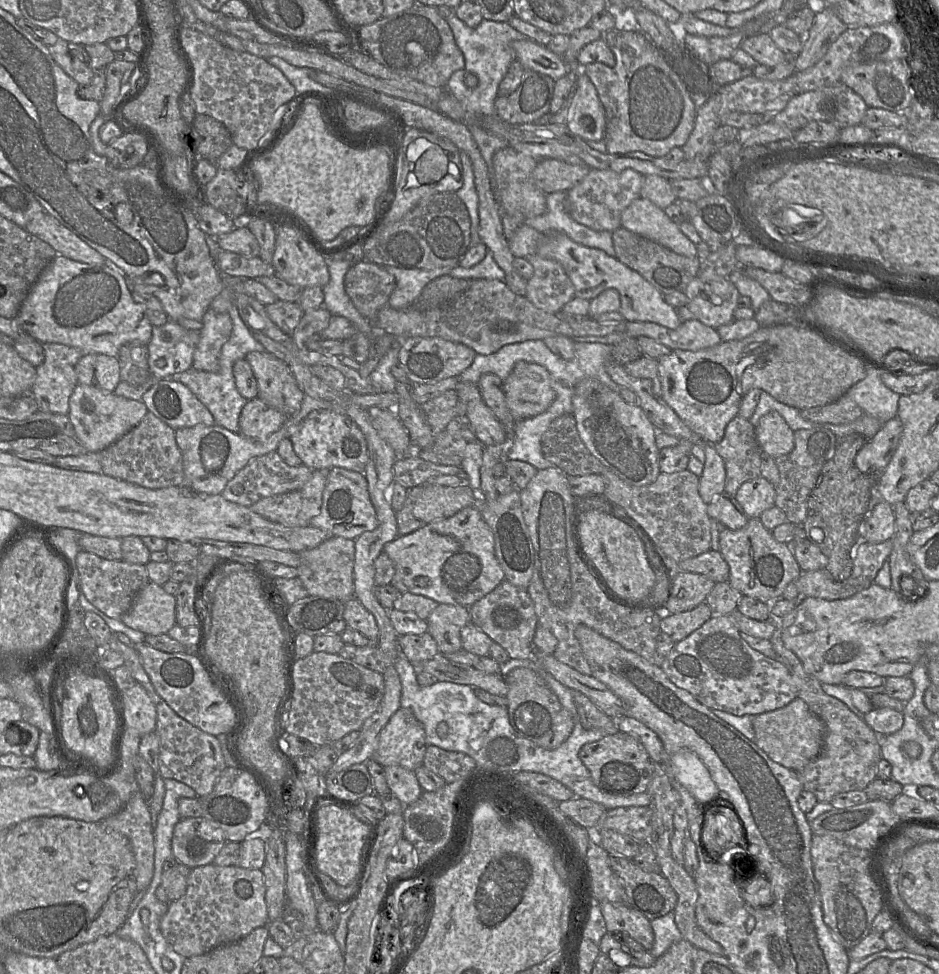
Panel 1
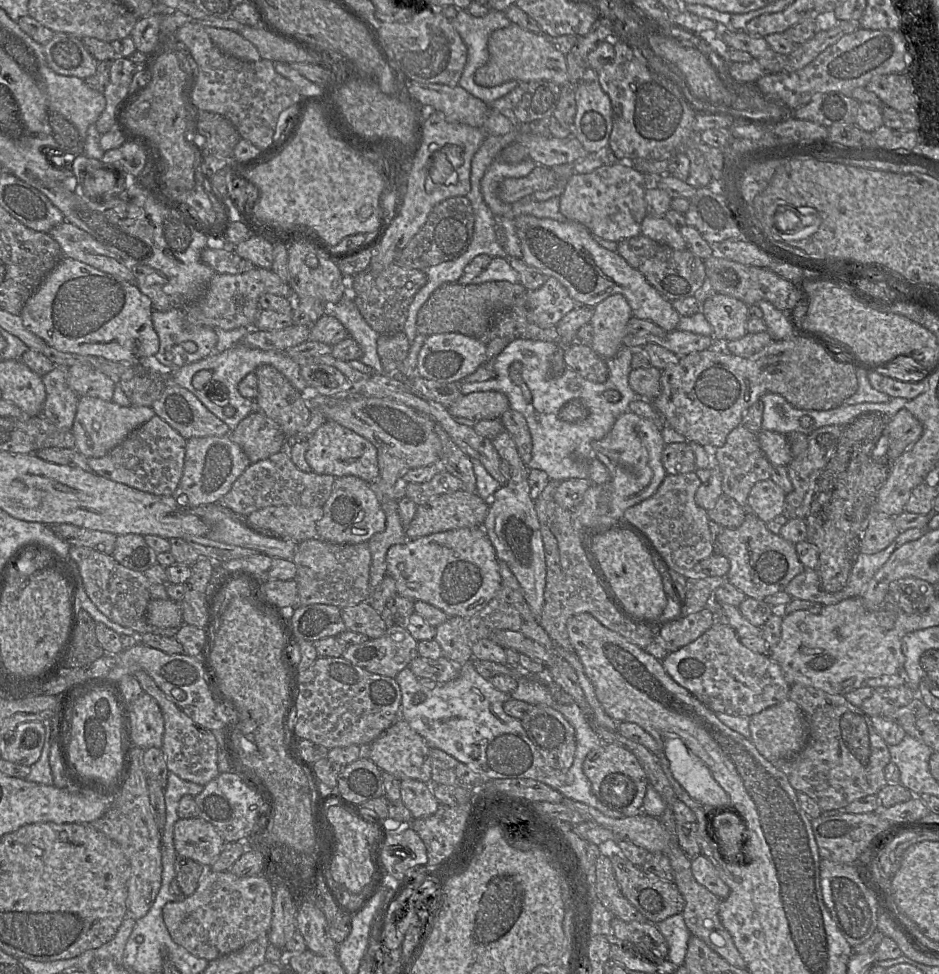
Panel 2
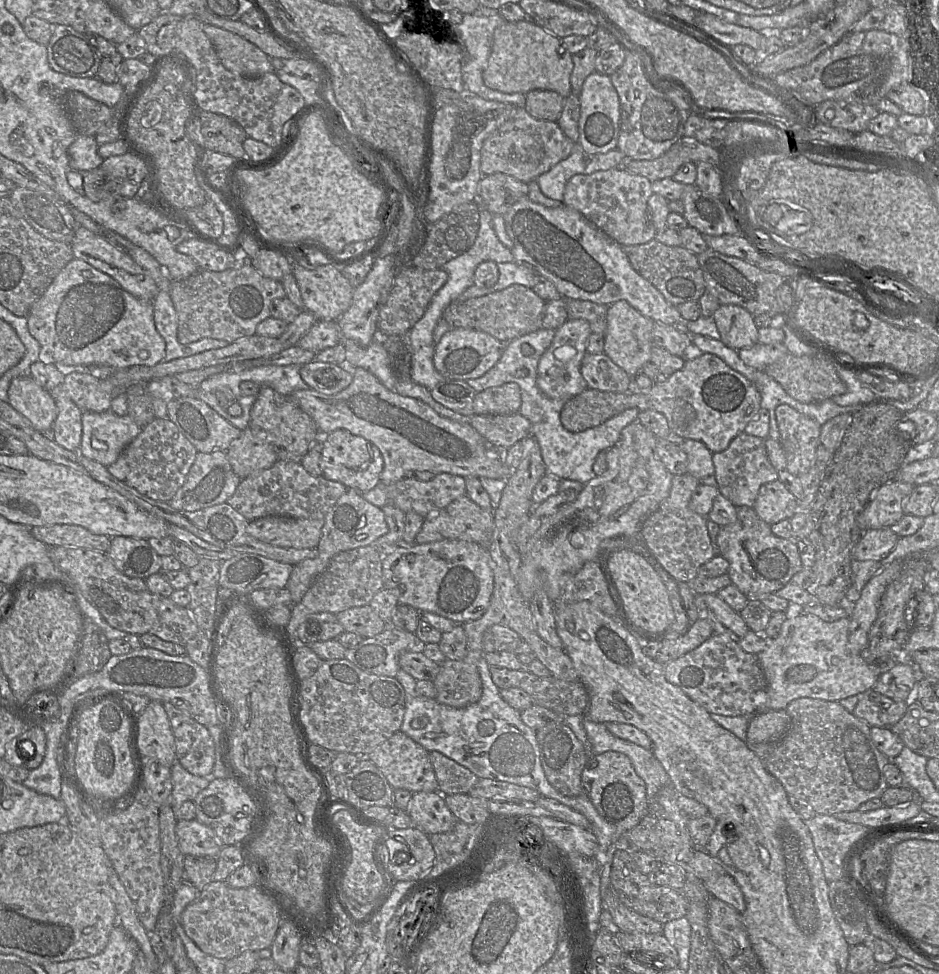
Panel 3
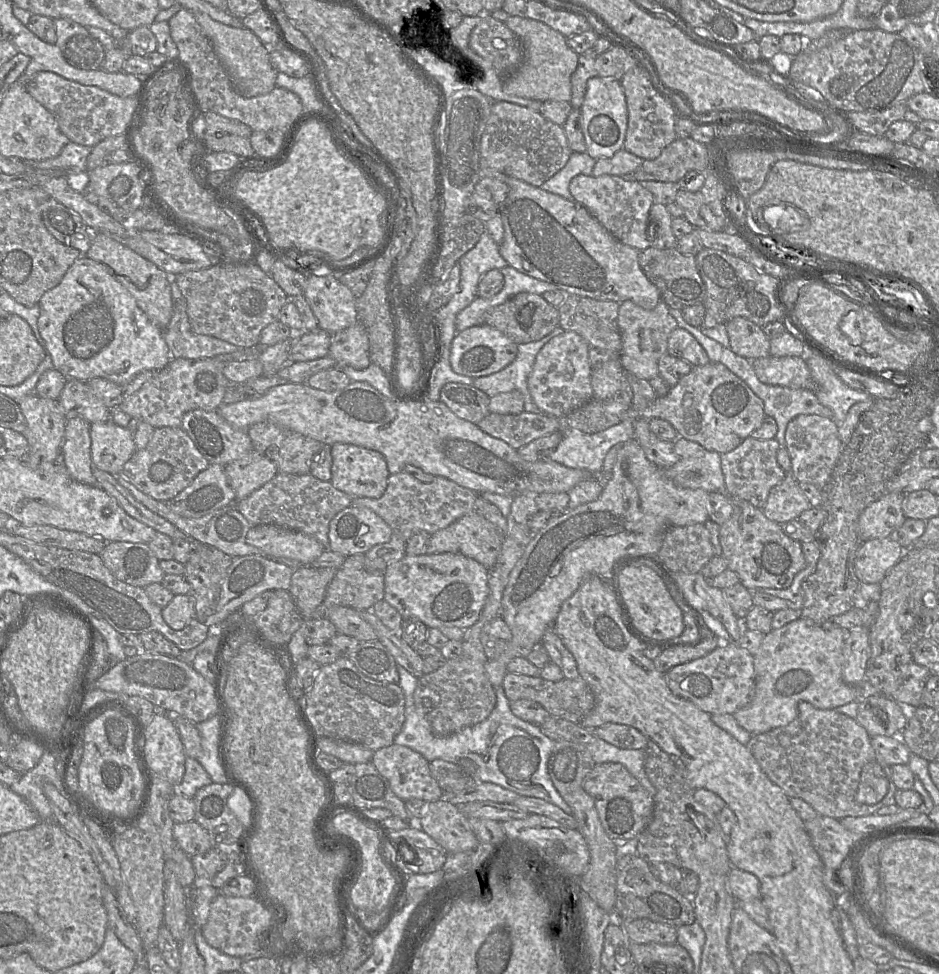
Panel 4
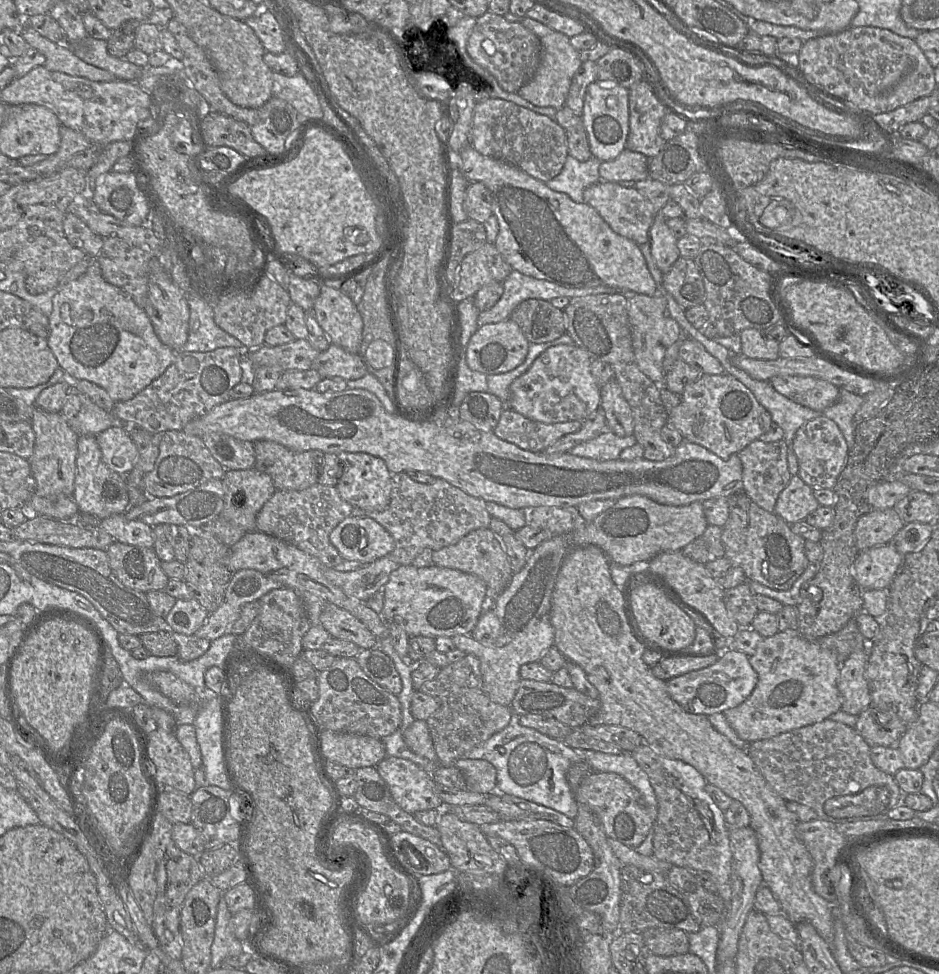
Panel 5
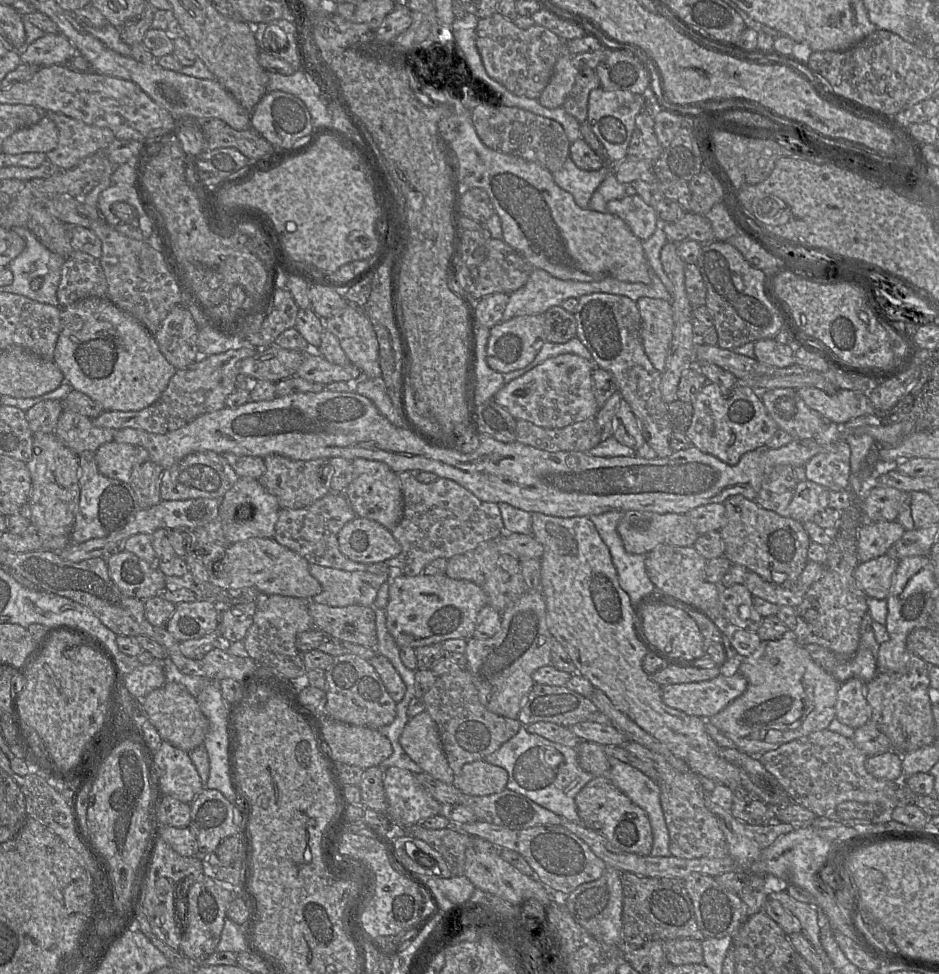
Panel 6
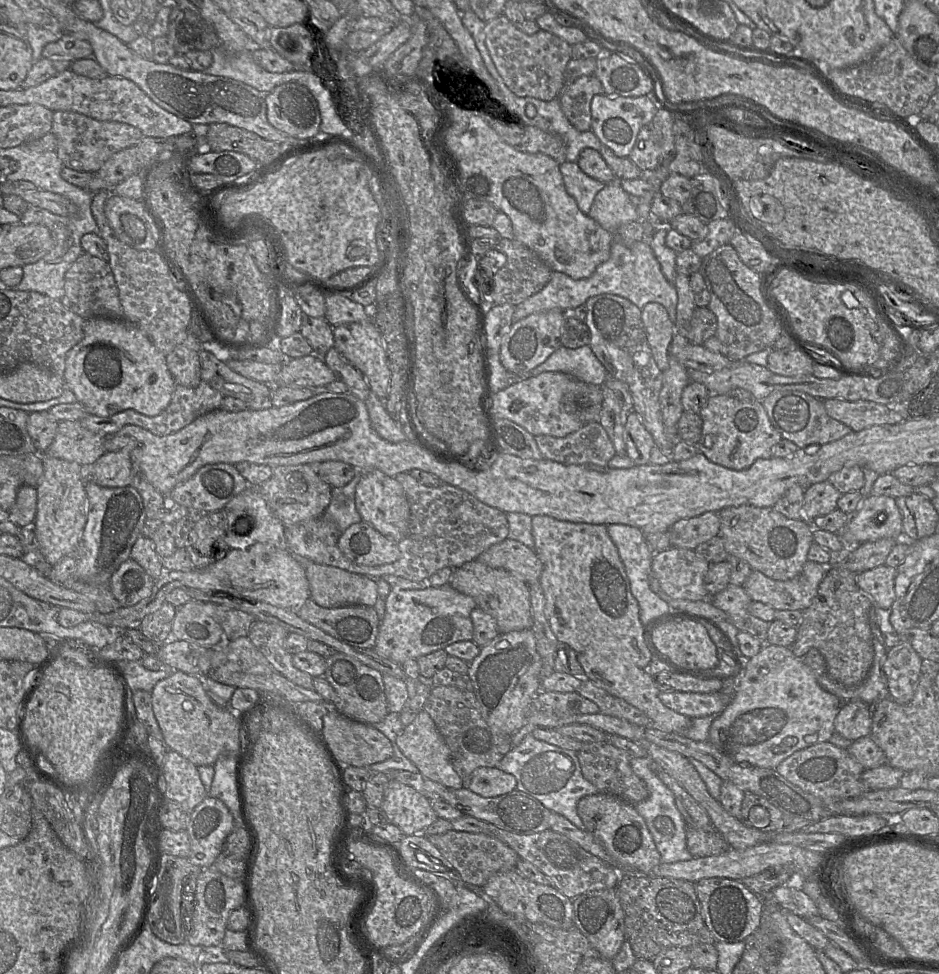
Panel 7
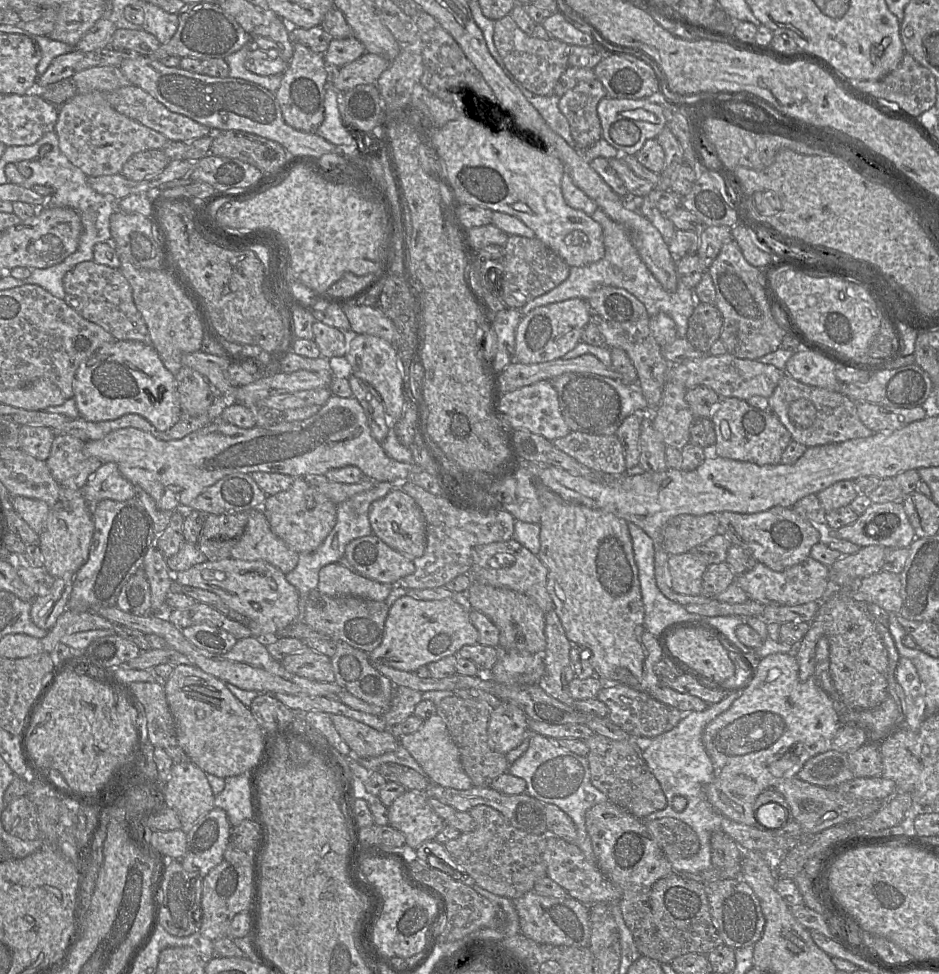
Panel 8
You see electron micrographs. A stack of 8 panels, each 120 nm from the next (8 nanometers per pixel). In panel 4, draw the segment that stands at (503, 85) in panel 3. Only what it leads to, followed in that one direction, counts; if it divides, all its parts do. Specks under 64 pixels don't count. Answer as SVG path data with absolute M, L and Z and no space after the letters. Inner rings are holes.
M509 16L504 23L519 38L523 60L512 74L502 78L502 90L508 95L542 102L570 102L571 75L577 68L579 54L567 44L567 37L547 24L528 17Z

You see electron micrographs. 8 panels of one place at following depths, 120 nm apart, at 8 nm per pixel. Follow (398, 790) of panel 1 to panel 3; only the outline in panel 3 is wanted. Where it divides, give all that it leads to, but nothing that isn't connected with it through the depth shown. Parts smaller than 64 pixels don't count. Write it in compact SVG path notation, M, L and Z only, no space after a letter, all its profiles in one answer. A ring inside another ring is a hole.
M438 792L413 793L406 812L413 826L427 835L449 832L458 822Z

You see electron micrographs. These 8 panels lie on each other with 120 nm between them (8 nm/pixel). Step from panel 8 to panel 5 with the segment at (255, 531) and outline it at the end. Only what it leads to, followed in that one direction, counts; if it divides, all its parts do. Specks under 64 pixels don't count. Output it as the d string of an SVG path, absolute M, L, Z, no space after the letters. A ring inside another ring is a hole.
M255 467L227 470L222 478L224 506L220 517L246 531L256 530L256 516L276 488L272 478Z

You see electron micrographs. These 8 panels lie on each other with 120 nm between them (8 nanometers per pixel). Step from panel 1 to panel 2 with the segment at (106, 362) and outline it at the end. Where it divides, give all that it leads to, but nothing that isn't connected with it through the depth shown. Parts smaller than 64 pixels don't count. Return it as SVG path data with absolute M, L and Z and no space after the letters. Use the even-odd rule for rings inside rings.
M87 364L68 368L68 384L78 397L94 397L112 401L116 381Z

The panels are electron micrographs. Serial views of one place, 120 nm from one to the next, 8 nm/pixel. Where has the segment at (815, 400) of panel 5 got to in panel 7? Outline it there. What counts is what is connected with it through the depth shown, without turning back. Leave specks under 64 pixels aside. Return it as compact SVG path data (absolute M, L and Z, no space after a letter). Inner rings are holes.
M825 399L823 402L827 414L851 428L853 432L874 425L897 424L906 420L899 411L872 401Z

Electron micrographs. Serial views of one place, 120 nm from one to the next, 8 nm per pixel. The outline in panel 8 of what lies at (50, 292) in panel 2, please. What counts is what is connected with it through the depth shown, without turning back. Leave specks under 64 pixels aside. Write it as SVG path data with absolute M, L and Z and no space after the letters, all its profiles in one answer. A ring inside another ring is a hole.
M116 340L102 345L79 365L73 381L73 391L79 417L89 422L111 421L126 414L137 414L158 431L166 431L178 422L181 415L174 375L163 365L151 345L139 341Z

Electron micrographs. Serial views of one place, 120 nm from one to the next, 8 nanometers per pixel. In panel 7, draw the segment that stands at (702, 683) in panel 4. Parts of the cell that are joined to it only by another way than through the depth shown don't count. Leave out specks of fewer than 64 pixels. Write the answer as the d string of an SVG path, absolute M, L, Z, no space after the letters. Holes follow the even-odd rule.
M722 690L715 693L661 692L661 702L677 713L691 719L721 714L731 702L731 697Z

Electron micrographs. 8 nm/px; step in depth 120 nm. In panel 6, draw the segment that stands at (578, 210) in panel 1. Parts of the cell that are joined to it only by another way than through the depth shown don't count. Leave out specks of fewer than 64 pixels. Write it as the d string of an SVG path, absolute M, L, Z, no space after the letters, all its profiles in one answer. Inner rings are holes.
M638 194L611 200L606 208L608 213L621 218L642 241L649 239L656 230L657 214Z

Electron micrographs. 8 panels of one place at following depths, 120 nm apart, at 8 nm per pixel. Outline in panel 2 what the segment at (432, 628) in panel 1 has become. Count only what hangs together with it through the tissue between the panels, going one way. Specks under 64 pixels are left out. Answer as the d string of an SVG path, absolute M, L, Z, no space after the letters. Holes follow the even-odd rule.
M449 617L444 623L436 627L434 639L441 646L443 656L458 666L472 660L468 618Z

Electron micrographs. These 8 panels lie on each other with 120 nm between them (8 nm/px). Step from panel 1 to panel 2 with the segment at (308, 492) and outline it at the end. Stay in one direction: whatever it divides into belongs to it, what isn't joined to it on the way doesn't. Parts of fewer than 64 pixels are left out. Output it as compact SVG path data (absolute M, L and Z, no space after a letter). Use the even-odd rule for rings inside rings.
M282 505L256 510L243 519L254 531L299 543L317 537L316 524L322 517L323 507Z

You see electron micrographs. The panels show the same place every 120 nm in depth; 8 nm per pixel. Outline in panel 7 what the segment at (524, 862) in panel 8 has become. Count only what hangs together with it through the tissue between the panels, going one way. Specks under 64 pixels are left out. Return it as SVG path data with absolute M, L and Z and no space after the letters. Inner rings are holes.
M452 829L444 834L429 835L427 838L458 871L465 883L479 887L483 887L494 874L514 870L520 859L511 847L482 833L468 833Z

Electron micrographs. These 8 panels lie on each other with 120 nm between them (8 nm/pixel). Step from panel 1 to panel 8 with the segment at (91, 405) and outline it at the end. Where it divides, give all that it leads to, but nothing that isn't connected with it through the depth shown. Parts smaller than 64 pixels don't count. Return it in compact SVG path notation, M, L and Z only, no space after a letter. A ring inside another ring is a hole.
M113 462L102 463L81 491L91 507L104 499L122 502L134 497L133 484L122 476L117 464Z

